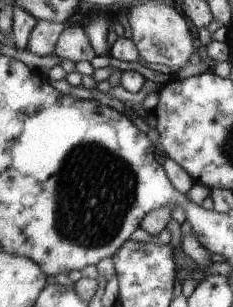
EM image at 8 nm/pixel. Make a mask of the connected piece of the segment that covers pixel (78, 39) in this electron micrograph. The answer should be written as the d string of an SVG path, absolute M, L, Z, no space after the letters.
M80 26L64 28L58 40L54 54L60 59L68 59L78 63L79 61L90 62L95 56L95 50L90 46L90 40L86 32Z

